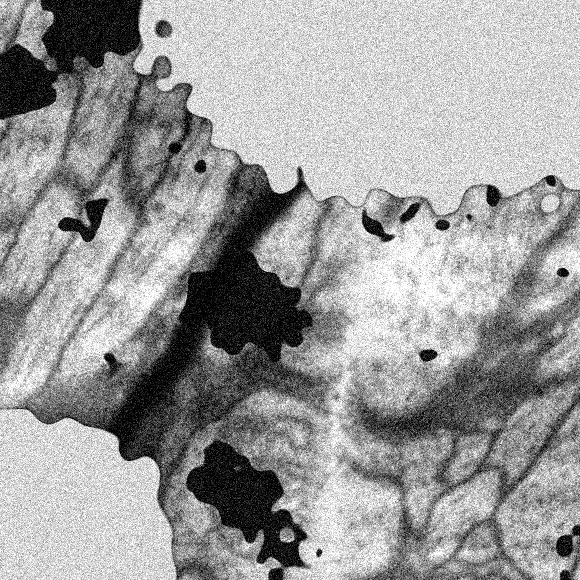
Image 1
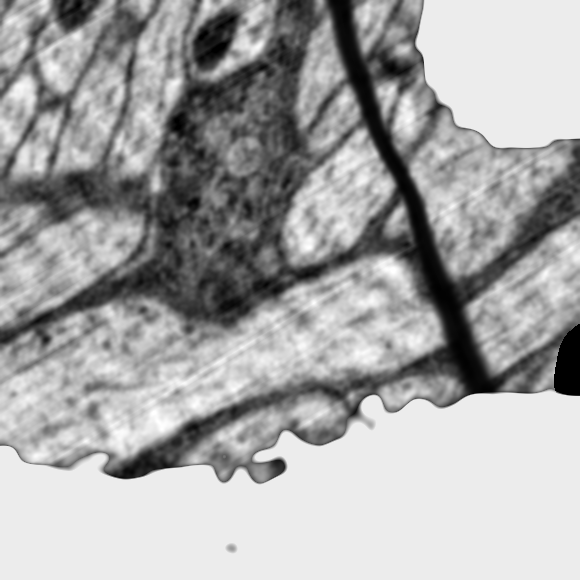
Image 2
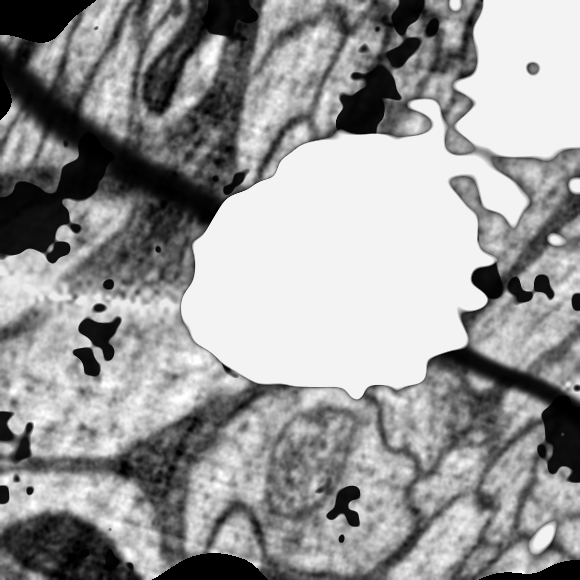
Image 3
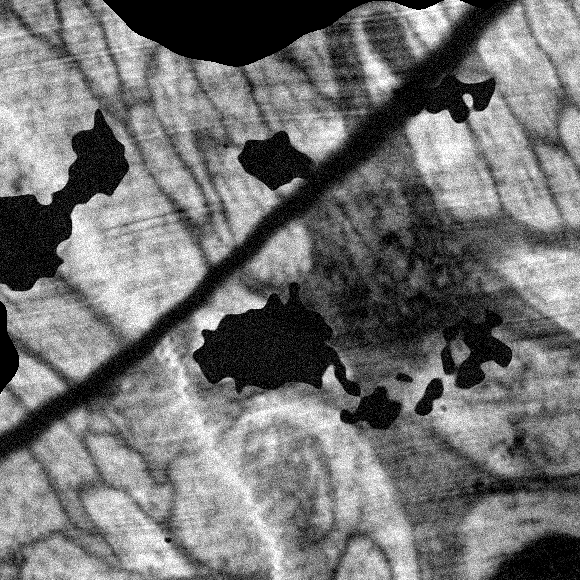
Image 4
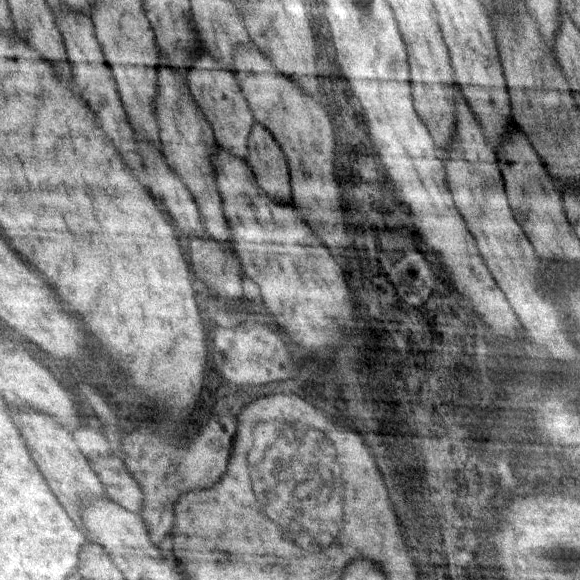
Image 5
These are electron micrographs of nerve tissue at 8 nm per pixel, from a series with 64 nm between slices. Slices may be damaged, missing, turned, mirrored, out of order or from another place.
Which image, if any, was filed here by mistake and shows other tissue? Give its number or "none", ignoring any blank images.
none

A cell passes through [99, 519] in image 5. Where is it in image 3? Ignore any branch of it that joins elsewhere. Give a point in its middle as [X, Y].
[441, 546]

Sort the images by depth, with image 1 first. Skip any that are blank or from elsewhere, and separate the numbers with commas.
1, 5, 4, 3, 2

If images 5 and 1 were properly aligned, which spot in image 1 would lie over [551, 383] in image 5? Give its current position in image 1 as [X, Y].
[46, 410]

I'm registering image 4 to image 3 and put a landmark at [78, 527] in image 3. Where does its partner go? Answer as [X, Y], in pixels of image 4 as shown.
[525, 548]

